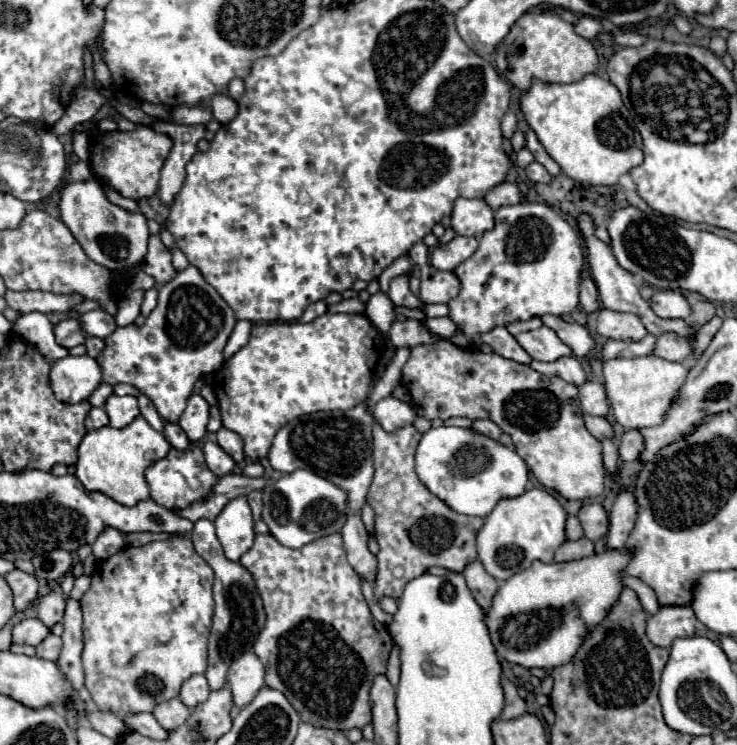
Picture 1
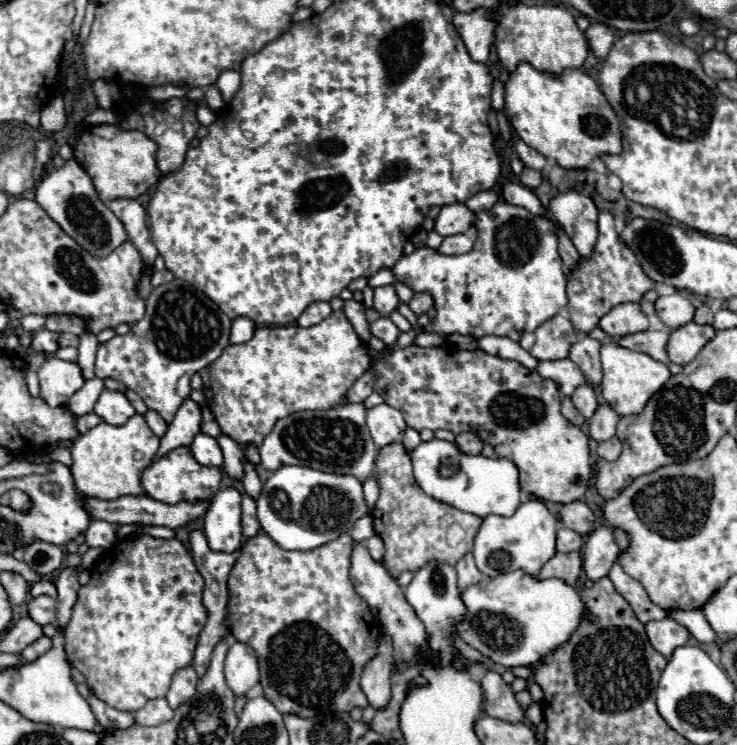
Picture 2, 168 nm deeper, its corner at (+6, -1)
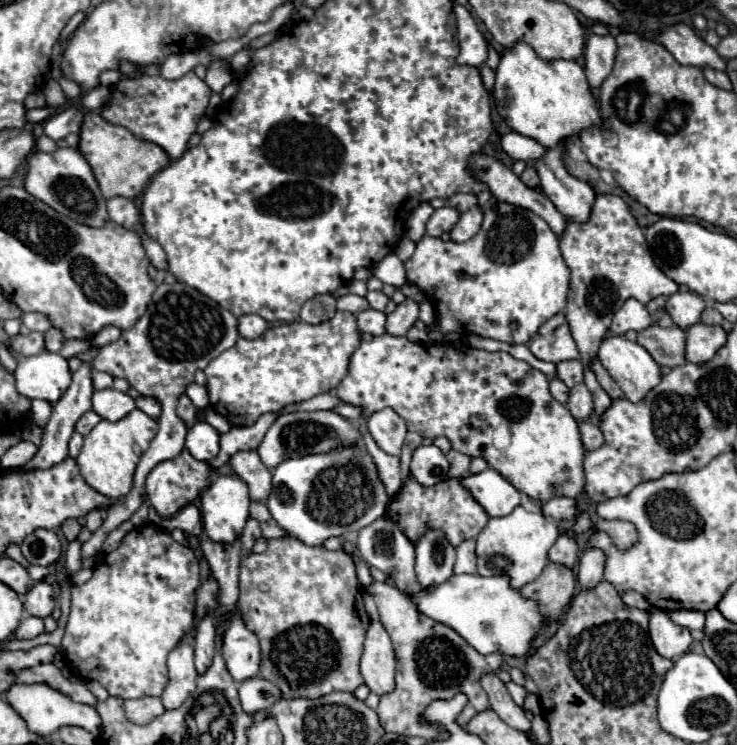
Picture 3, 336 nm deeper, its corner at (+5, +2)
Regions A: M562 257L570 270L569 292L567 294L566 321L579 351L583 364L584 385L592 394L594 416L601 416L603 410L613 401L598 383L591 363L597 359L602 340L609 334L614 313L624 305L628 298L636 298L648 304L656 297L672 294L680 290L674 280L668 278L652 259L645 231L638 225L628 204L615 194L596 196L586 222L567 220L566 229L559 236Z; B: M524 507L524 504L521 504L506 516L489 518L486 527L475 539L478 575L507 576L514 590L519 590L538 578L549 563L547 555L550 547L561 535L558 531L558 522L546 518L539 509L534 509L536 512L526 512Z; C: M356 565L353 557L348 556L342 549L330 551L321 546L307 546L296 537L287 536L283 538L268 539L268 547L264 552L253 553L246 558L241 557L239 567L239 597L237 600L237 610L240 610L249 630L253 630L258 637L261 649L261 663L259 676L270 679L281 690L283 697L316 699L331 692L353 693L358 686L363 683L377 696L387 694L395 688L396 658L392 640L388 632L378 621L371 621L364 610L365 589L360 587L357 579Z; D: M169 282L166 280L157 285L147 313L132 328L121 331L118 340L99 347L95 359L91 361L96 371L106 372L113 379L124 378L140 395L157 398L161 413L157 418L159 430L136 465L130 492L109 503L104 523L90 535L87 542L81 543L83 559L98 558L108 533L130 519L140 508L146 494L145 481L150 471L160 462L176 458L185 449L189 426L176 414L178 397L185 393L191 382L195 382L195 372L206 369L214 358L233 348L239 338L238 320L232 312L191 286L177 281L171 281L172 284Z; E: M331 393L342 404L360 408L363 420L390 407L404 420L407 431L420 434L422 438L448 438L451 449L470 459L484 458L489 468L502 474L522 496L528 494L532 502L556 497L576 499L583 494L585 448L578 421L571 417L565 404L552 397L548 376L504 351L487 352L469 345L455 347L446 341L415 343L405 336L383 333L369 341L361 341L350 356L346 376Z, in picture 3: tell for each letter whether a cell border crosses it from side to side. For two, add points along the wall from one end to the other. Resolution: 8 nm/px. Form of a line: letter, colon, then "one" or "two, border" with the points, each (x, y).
A: one
B: one
C: two, border (371, 621), (366, 627), (359, 661), (359, 669), (364, 682)
D: one
E: one

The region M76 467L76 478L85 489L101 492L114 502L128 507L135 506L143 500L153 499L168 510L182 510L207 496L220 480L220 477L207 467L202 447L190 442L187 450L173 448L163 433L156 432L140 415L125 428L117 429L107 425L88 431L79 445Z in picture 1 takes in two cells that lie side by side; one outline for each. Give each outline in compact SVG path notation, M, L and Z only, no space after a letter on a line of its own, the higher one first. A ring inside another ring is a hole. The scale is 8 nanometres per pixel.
M139 415L125 428L107 425L88 431L79 445L75 475L85 489L101 492L122 506L135 506L138 502L150 499L145 470L153 462L167 456L170 448L172 446L163 433L156 432Z
M194 442L189 443L187 450L170 448L167 456L147 467L144 476L150 489L150 499L168 510L182 510L189 504L198 503L220 480L207 467L202 447Z

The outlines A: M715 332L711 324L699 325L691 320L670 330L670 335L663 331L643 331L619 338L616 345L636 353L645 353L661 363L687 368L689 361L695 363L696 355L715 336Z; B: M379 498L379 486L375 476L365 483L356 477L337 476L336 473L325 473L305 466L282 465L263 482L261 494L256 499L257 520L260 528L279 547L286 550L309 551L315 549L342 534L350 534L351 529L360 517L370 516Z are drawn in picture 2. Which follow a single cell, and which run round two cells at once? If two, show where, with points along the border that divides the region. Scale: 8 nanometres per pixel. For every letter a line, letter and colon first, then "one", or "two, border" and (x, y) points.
A: two, border (669, 335), (665, 342), (665, 352), (670, 363)
B: two, border (362, 484), (364, 503), (370, 513)

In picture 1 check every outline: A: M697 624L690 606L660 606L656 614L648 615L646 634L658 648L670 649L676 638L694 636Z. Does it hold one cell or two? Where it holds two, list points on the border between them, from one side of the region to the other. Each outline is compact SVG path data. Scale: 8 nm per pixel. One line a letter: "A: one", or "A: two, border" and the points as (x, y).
A: one

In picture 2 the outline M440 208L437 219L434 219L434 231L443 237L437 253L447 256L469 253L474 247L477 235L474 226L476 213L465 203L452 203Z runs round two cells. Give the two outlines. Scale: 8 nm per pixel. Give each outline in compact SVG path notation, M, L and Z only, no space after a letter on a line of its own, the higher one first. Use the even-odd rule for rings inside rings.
M452 203L440 208L437 219L434 219L434 231L443 238L466 233L475 224L476 213L473 213L465 203Z
M472 226L466 233L444 237L441 246L436 251L447 256L469 253L474 247L476 235L476 226Z

